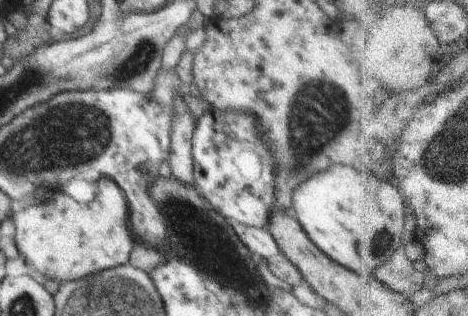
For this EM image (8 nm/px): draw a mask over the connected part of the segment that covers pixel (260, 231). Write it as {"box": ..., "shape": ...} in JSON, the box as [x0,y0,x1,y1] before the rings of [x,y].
{"box":[231,222,284,262],"shape":[[[231,222],[231,224],[233,231],[235,231],[241,243],[251,253],[257,253],[262,259],[273,262],[279,262],[284,258],[284,254],[279,249],[277,242],[273,239],[268,229],[243,225],[236,222]]]}

